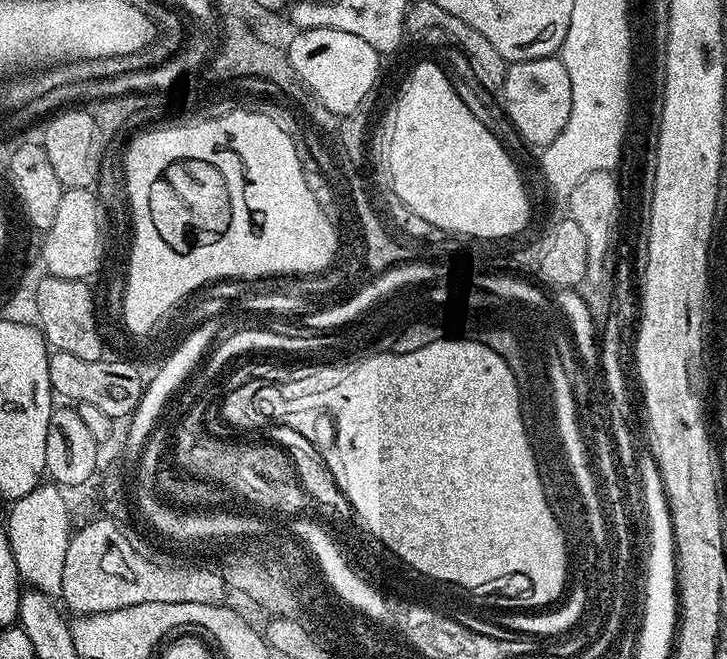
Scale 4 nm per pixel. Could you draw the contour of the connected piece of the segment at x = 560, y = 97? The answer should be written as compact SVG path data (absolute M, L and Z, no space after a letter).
M556 56L509 63L503 96L504 108L521 138L537 146L554 142L570 118L570 74L566 74L566 66Z

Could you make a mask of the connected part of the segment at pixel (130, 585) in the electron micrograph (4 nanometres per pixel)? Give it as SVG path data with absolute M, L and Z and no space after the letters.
M98 516L73 533L66 550L60 595L66 608L81 616L113 612L146 602L224 606L222 581L215 569L178 560L131 526L128 522Z

